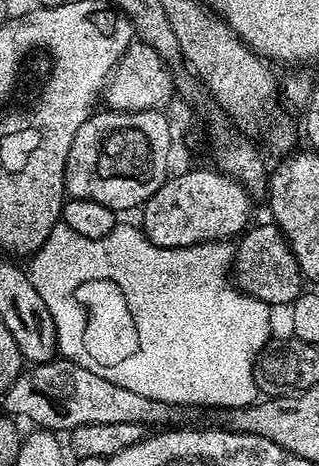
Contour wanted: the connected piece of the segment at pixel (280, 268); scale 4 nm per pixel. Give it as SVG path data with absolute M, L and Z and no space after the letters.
M266 220L262 226L250 225L245 233L240 235L239 241L235 246L231 274L235 279L235 285L238 290L263 300L270 308L277 308L277 306L282 306L282 308L288 307L303 292L301 269L295 260L293 249L289 246L289 240L285 237L283 231L269 220Z

